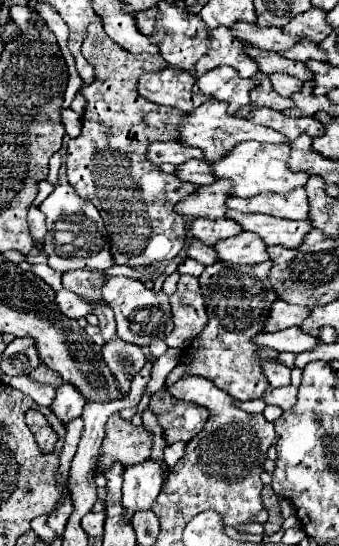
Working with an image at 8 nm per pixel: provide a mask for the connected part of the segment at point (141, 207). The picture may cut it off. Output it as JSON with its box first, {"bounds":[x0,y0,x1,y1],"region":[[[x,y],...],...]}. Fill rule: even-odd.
{"bounds":[66,20,196,268],"region":[[[100,20],[88,26],[88,34],[82,44],[82,54],[90,64],[94,64],[96,80],[92,86],[82,88],[82,96],[86,98],[86,110],[82,116],[82,134],[68,142],[68,152],[66,152],[68,182],[78,192],[80,198],[90,200],[100,210],[100,216],[104,218],[104,224],[108,230],[110,252],[116,264],[126,264],[136,268],[136,266],[158,264],[162,260],[172,260],[182,250],[184,232],[186,232],[186,220],[184,216],[174,212],[174,206],[176,202],[180,202],[180,198],[186,198],[188,194],[192,194],[196,186],[188,186],[188,182],[180,182],[174,174],[164,174],[158,166],[152,166],[152,162],[144,158],[144,150],[150,144],[148,132],[158,132],[154,140],[176,138],[176,130],[180,124],[180,110],[172,106],[160,106],[160,104],[148,102],[136,94],[136,82],[140,74],[162,70],[168,64],[164,62],[164,58],[160,58],[160,54],[136,56],[122,50],[120,46],[116,46],[116,42],[112,42],[104,34]]]}

